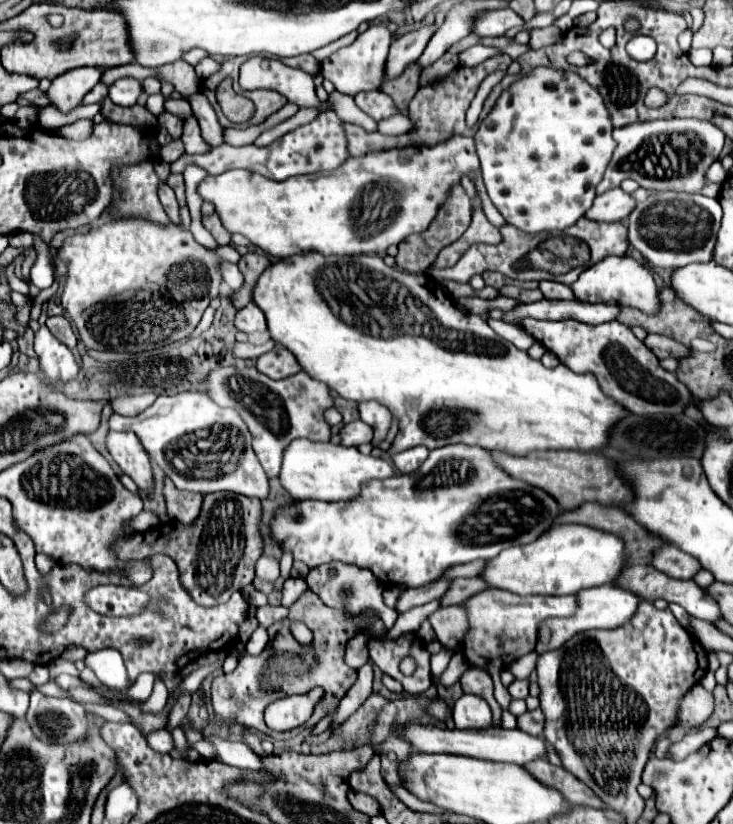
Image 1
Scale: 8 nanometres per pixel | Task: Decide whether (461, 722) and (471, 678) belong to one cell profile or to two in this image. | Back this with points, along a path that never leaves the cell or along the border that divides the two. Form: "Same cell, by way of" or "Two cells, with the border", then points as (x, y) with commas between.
Two cells, with the border (464, 694), (473, 693), (479, 695), (480, 697), (483, 697), (483, 700), (486, 700), (488, 702), (491, 712), (493, 713), (493, 724)

